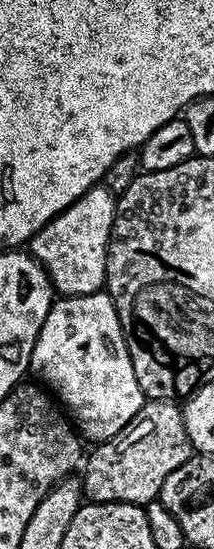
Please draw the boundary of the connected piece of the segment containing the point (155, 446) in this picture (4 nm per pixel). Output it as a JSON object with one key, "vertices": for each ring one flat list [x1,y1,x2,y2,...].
{"vertices":[[150,399,144,400,135,420,127,428,108,441,98,442,92,449,95,450,92,453,90,450,81,476,84,498,91,503,124,501,144,507,158,498,161,483,193,455,182,408,175,401]]}

